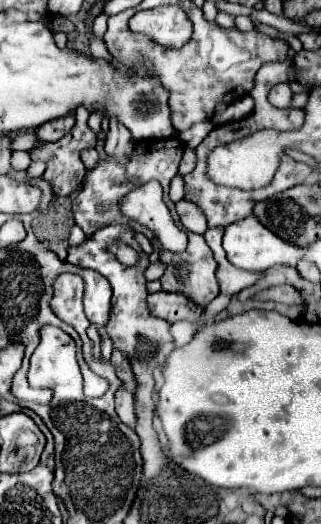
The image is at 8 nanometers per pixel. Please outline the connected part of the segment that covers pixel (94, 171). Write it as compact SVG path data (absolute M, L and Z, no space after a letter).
M167 138L167 140L141 140L133 146L129 162L121 164L115 156L107 156L105 160L97 162L95 168L91 168L85 176L85 182L79 190L79 194L73 198L71 210L75 216L75 224L83 228L83 232L89 236L95 230L107 226L107 224L117 224L127 220L119 208L121 200L135 188L147 184L149 180L159 180L164 191L164 201L168 205L175 223L182 228L180 218L176 212L175 204L169 198L169 186L173 176L179 172L179 162L183 156L183 144L179 138Z

